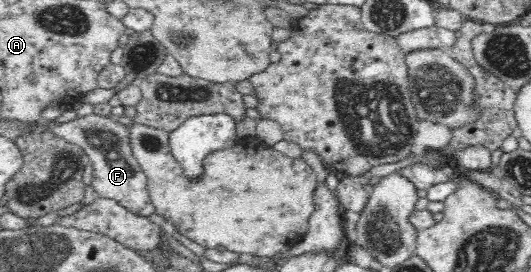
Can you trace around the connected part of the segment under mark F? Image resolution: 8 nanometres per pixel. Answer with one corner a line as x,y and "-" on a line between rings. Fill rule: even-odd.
92,113
64,123
54,122
50,129
86,152
93,167
91,183
100,199
116,200
132,213
144,217
149,217
156,212
150,199
148,176
131,153
124,123

